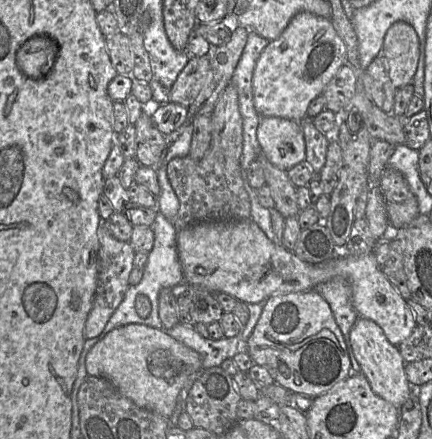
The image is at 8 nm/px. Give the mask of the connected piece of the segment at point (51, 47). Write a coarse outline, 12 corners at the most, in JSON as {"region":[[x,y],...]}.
{"region":[[47,36],[27,39],[16,53],[31,79],[50,72],[57,45]]}

